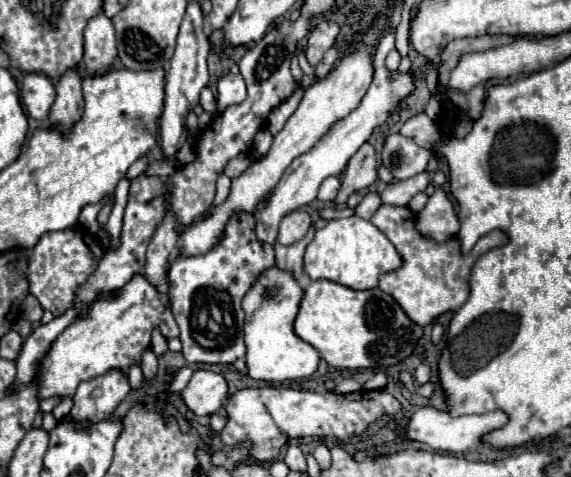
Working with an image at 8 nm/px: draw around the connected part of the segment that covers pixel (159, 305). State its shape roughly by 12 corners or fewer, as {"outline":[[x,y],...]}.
{"outline":[[136,273],[52,343],[38,397],[128,377],[154,329],[178,337],[160,293]]}

